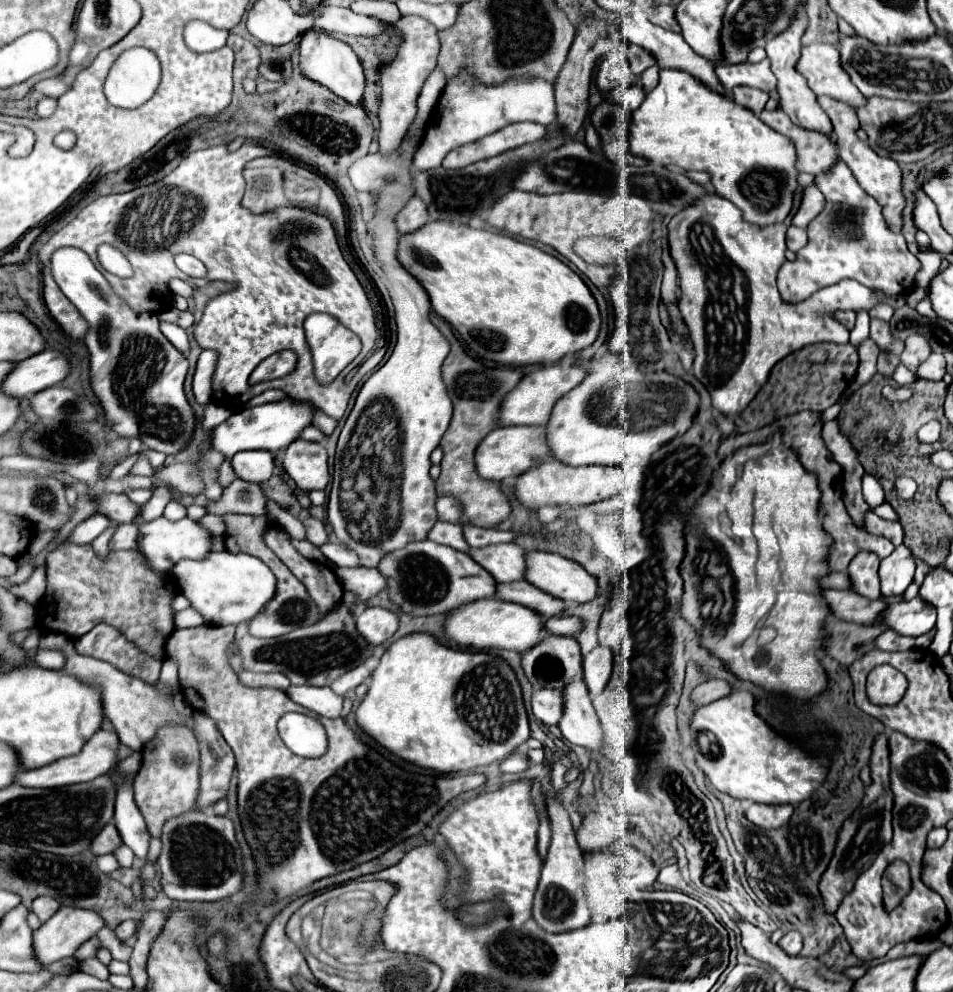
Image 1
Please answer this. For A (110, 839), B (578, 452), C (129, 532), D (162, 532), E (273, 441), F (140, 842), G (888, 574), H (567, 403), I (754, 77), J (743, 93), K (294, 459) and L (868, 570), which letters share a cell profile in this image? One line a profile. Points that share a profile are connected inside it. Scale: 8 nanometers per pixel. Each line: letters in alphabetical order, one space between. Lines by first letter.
A
B H
C
D
E
F
G
I
J
K
L

